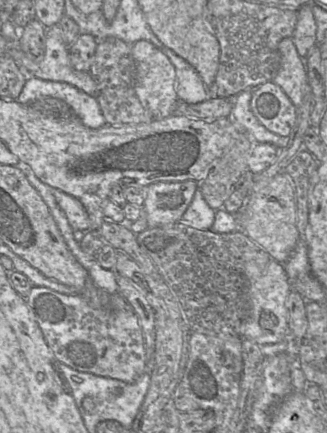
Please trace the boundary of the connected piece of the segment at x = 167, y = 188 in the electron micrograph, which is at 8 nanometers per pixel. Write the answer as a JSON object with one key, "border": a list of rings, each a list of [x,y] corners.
{"border":[[[194,180],[160,181],[149,185],[143,205],[148,229],[180,222],[198,186]]]}

